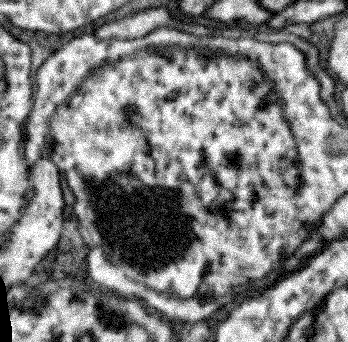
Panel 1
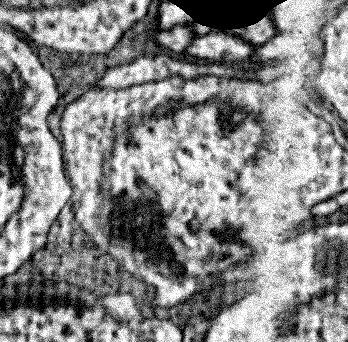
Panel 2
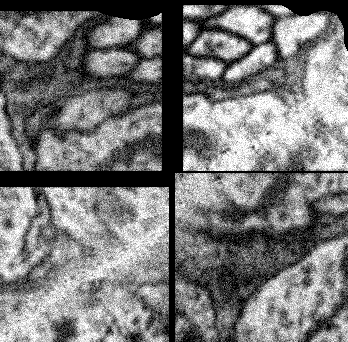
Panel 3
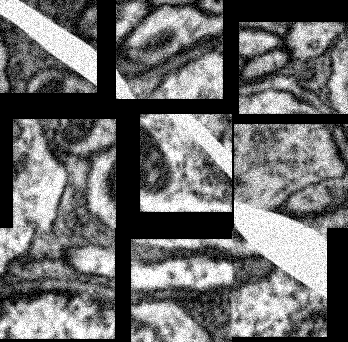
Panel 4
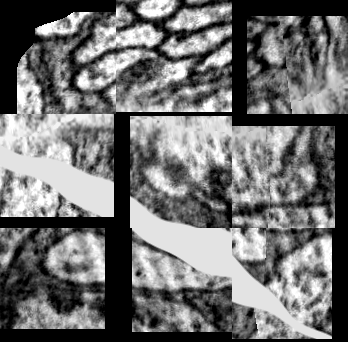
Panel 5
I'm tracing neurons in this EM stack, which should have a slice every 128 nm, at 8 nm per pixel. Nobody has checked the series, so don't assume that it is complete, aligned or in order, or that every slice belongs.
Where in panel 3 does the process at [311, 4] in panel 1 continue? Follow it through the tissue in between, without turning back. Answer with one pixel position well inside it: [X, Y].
[262, 57]

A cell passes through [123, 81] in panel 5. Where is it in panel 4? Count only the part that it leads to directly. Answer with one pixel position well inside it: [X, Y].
[167, 30]

